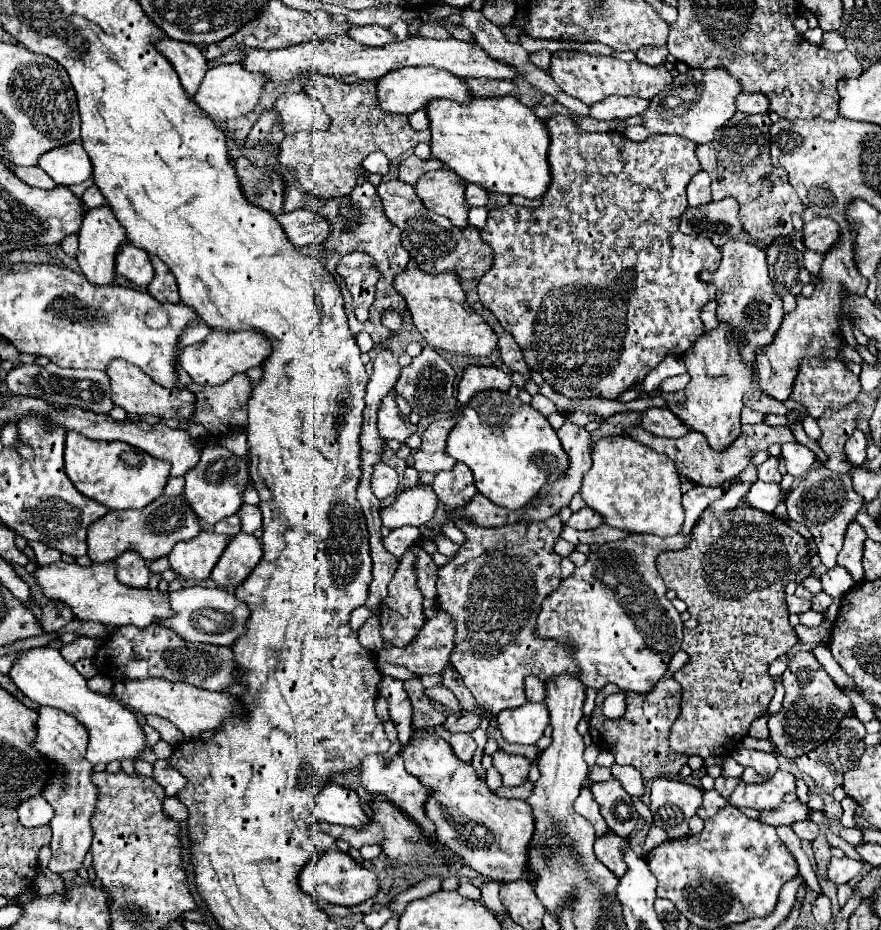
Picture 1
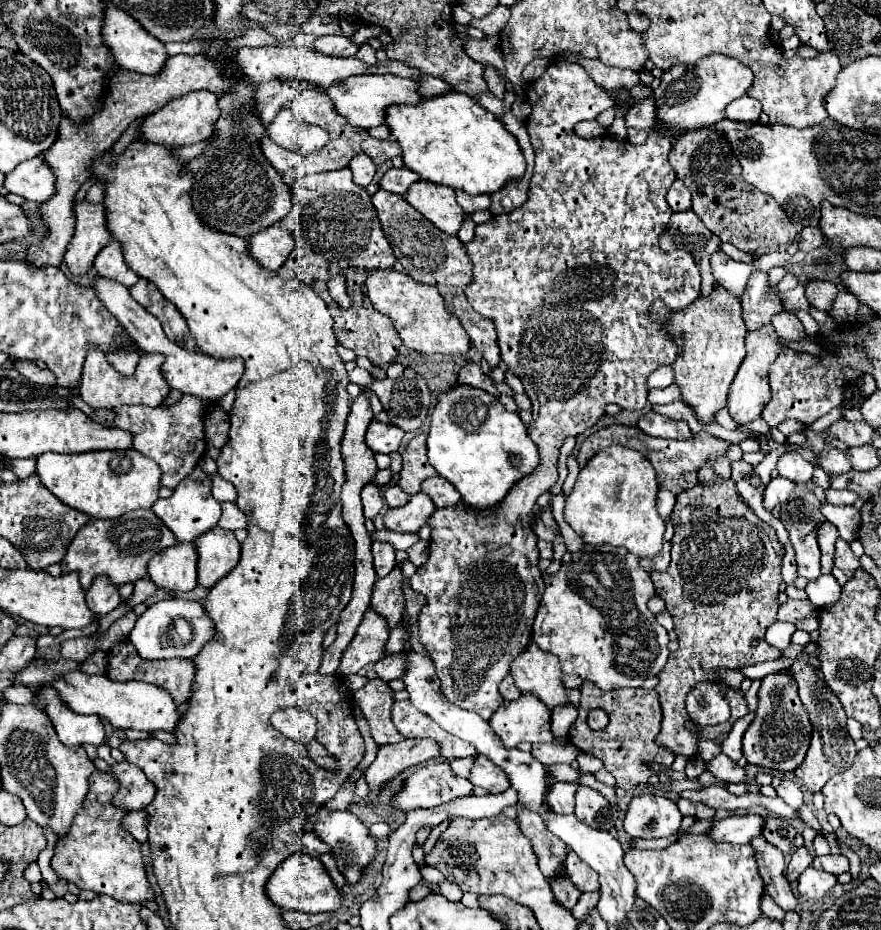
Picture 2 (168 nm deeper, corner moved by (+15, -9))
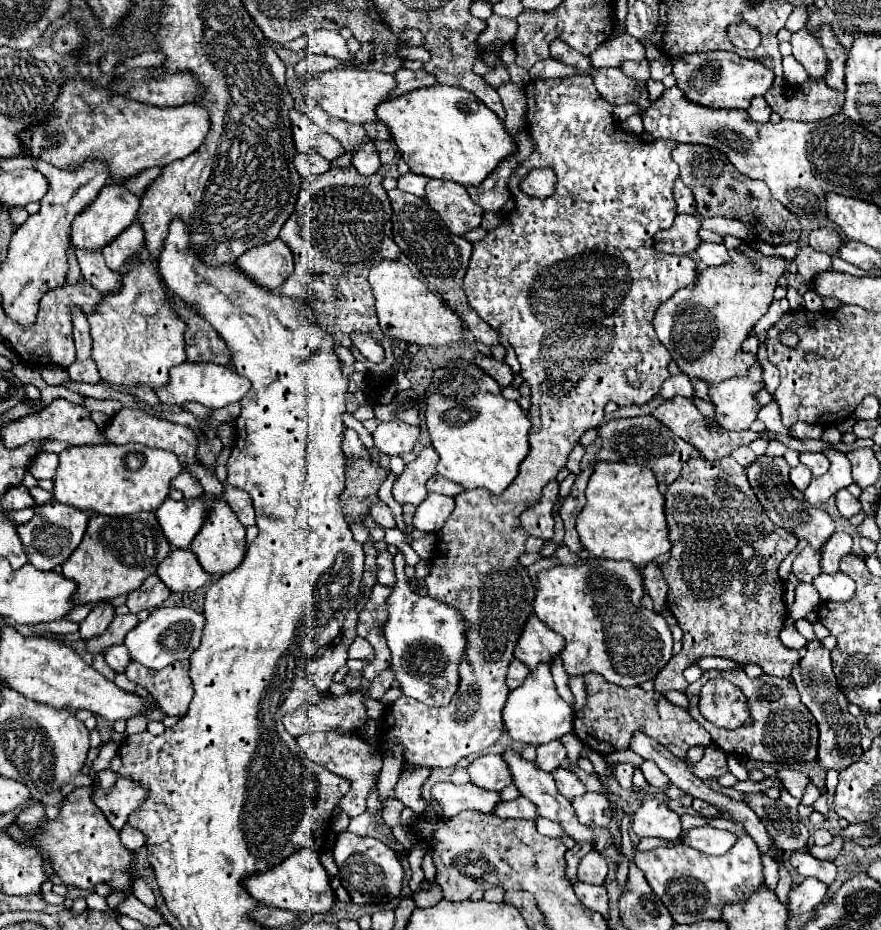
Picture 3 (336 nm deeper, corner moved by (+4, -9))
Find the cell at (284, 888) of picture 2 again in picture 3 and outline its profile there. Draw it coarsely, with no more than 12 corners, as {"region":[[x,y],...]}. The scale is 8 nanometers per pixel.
{"region":[[300,849],[254,873],[262,905],[328,913],[336,901],[318,855]]}

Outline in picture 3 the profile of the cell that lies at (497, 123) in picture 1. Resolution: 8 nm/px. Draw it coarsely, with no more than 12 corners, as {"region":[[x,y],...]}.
{"region":[[458,87],[376,107],[412,173],[480,185],[514,151]]}

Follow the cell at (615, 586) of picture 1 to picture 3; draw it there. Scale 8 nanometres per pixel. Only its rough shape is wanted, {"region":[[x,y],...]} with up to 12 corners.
{"region":[[640,569],[538,573],[534,615],[568,675],[632,687],[672,657]]}

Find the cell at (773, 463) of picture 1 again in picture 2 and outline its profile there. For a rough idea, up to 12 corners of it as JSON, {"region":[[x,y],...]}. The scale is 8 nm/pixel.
{"region":[[741,459],[733,463],[733,481],[741,481],[753,467]]}

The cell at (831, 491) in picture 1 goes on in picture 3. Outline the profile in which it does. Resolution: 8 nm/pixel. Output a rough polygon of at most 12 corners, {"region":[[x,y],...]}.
{"region":[[802,549],[792,573],[802,583],[812,583],[820,573],[820,553]]}

